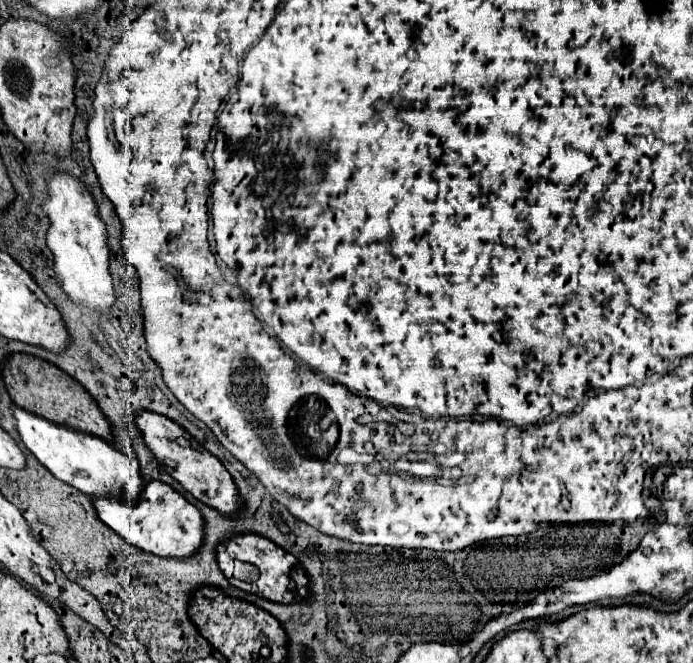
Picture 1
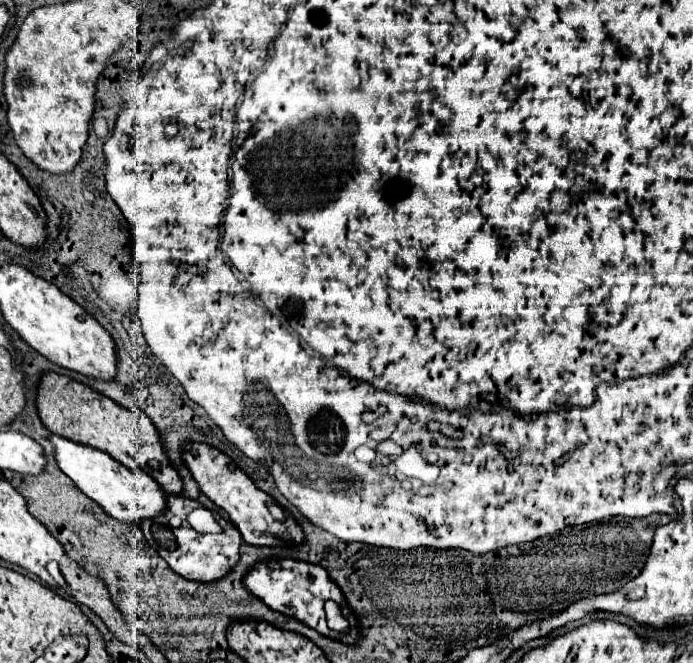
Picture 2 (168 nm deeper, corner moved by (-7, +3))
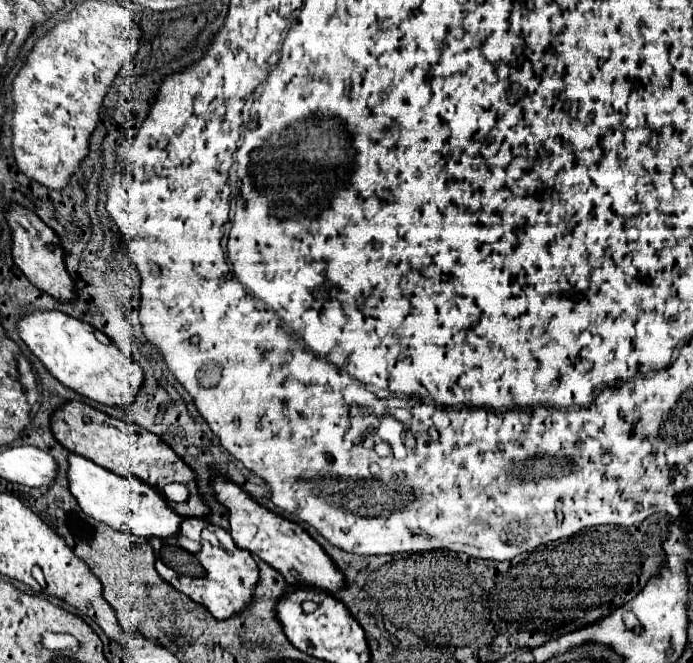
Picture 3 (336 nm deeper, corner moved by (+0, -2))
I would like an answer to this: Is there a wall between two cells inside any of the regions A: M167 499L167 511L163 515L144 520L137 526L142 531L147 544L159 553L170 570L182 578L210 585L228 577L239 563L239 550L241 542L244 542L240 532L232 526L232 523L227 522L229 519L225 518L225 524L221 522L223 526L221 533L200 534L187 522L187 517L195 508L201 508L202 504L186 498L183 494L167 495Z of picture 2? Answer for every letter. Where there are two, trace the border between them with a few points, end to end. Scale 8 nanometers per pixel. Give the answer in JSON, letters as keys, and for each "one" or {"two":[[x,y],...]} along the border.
{"A":"one"}

